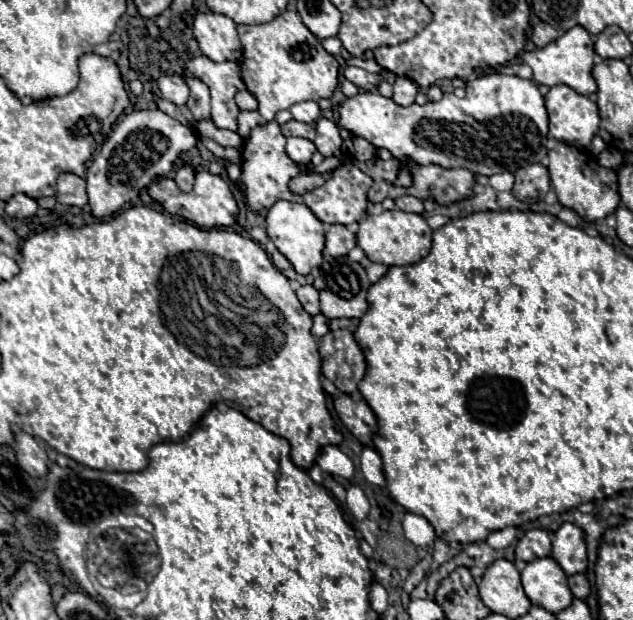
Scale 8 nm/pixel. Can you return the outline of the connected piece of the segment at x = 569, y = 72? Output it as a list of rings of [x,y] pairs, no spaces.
[[[576,26],[570,28],[568,32],[564,32],[558,40],[546,44],[544,48],[532,50],[532,52],[524,52],[522,60],[532,68],[532,80],[536,84],[544,84],[544,86],[556,86],[556,84],[566,84],[572,90],[576,90],[578,94],[590,96],[596,92],[596,82],[592,78],[592,66],[594,66],[594,42],[590,38],[590,34]]]

